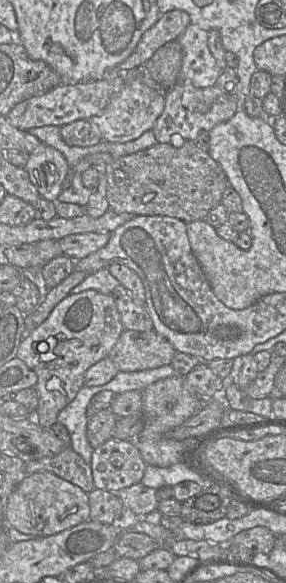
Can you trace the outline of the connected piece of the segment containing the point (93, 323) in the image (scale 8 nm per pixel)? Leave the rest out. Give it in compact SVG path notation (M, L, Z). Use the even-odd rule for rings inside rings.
M87 290L68 295L55 306L43 323L36 329L26 332L17 350L17 358L33 370L38 378L36 383L38 406L32 416L39 426L50 429L57 422L60 411L73 401L78 391L84 386L86 371L103 358L108 357L123 331L121 316L112 295ZM40 342L45 342L46 344L49 342L50 351L56 354L54 359L49 361L41 360L41 354L38 350Z

